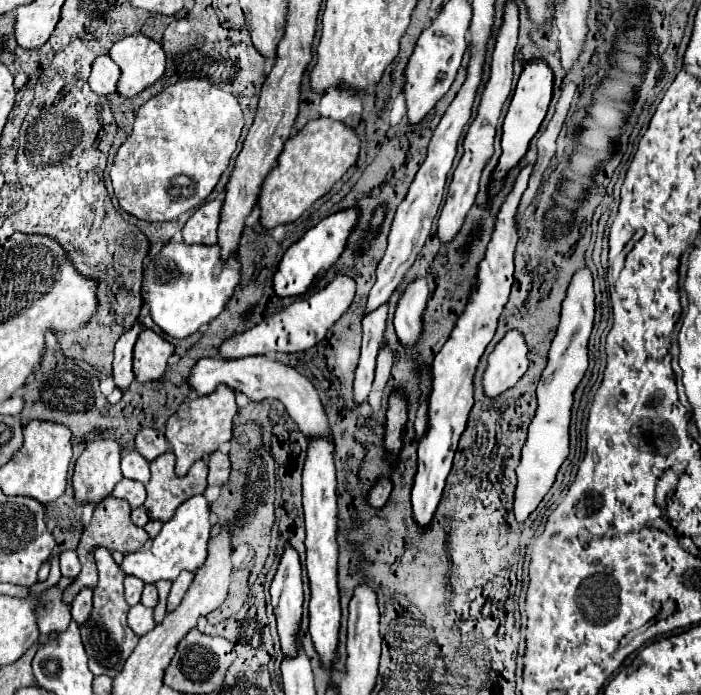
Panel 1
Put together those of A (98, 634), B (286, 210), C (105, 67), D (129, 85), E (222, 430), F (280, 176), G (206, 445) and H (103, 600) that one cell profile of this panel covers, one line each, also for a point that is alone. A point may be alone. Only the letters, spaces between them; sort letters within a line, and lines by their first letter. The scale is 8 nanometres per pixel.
A H
B F
C
D
E G

